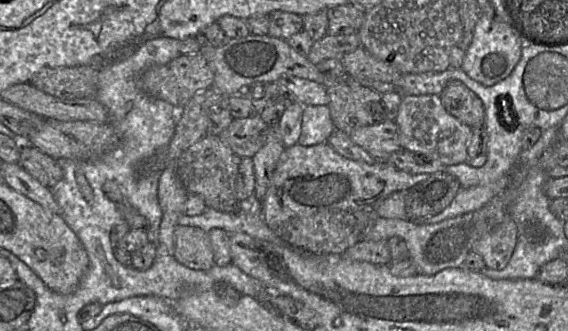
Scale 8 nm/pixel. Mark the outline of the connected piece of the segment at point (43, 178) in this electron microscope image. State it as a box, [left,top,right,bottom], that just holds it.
[19,145,63,189]

